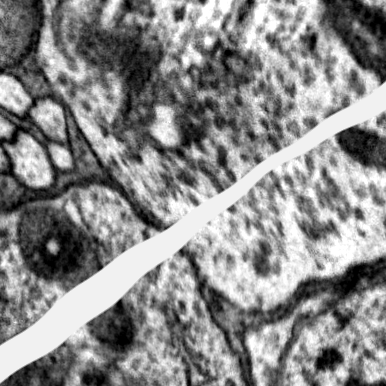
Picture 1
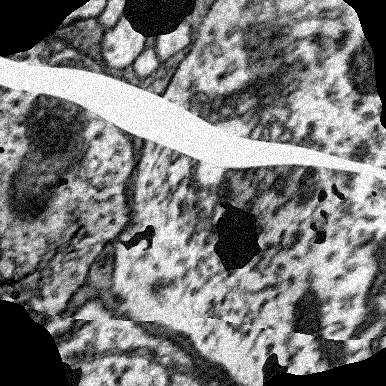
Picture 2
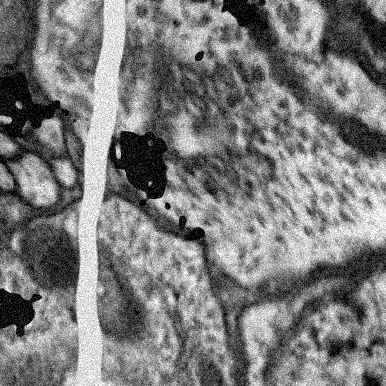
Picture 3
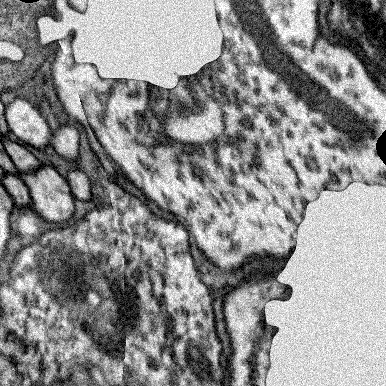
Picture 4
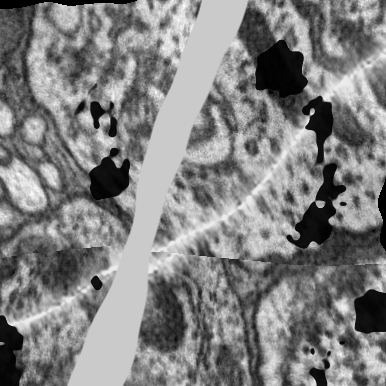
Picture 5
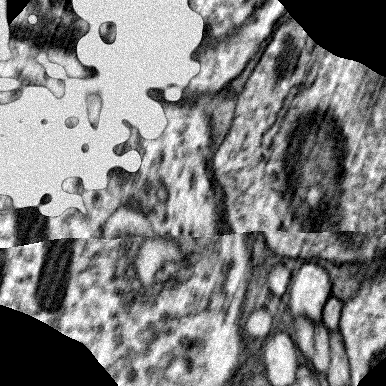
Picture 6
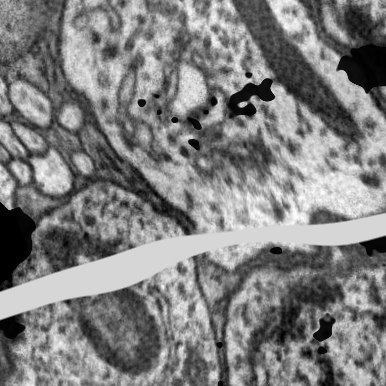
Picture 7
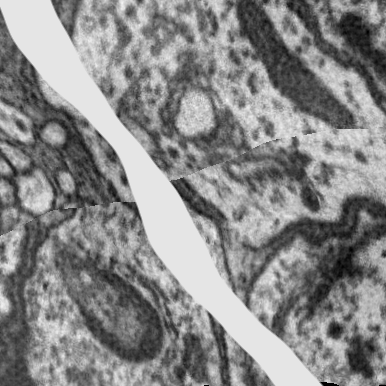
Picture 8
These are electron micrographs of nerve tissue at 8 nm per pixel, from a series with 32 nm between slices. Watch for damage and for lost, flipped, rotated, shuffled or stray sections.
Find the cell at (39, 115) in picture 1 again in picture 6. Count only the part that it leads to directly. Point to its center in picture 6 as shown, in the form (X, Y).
(261, 322)

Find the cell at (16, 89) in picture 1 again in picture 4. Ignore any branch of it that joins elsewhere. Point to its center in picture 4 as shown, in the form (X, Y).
(22, 119)

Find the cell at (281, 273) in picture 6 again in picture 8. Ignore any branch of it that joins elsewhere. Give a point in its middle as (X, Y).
(65, 183)

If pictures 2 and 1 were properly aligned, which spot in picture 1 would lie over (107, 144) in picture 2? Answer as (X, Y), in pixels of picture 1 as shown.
(92, 206)

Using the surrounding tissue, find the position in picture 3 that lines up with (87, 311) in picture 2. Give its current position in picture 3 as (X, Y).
(250, 322)

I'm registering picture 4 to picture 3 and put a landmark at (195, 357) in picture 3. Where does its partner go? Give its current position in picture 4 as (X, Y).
(184, 343)

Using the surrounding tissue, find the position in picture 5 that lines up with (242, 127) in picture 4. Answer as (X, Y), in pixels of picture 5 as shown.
(245, 151)

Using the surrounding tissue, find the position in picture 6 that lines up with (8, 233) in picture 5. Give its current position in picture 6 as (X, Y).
(355, 269)

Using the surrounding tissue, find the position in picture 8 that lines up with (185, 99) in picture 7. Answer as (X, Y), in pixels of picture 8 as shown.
(186, 118)

